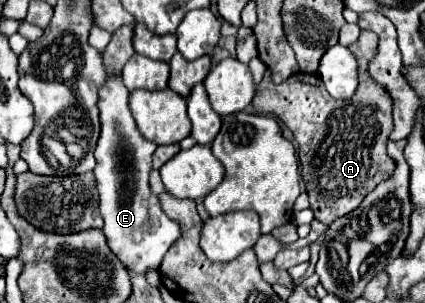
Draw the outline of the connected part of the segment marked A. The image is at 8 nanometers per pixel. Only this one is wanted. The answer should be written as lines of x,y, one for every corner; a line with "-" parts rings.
362,31
349,49
360,65
360,87
352,99
338,101
330,97
324,83
318,81
318,73
296,73
288,81
274,85
266,71
258,85
260,93
252,103
256,113
276,115
298,141
298,157
310,209
324,225
354,211
366,193
388,179
394,169
392,159
386,155
388,135
394,129
392,97
368,73
368,59
378,51
378,35
374,31

